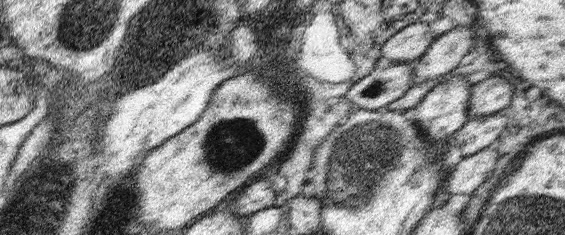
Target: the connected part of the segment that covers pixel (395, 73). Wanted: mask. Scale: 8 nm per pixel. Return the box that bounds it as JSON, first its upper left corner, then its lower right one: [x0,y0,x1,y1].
[346,63,413,110]

